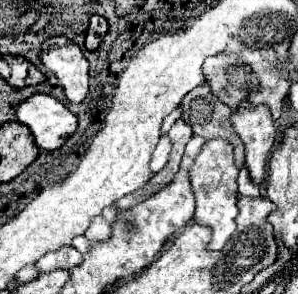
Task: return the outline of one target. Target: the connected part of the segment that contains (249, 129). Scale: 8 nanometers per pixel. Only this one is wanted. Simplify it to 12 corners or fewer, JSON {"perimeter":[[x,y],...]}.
{"perimeter":[[263,104],[229,116],[245,144],[253,184],[267,180],[275,148],[271,110]]}

